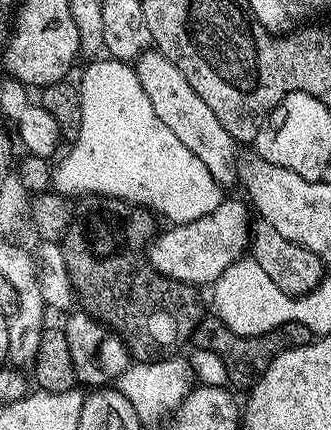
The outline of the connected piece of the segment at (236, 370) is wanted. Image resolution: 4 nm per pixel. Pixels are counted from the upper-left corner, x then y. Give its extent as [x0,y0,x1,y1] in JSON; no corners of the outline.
[194,315,314,391]

